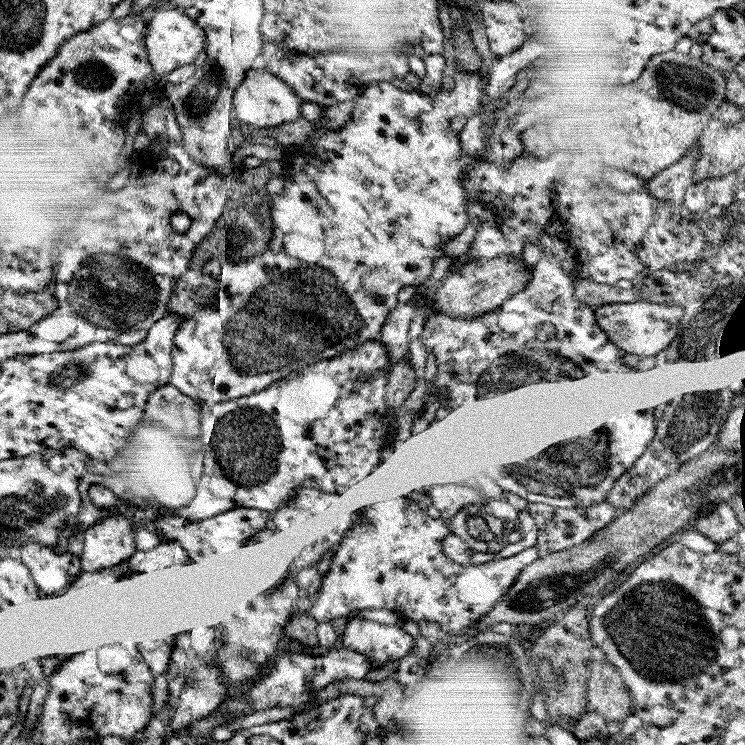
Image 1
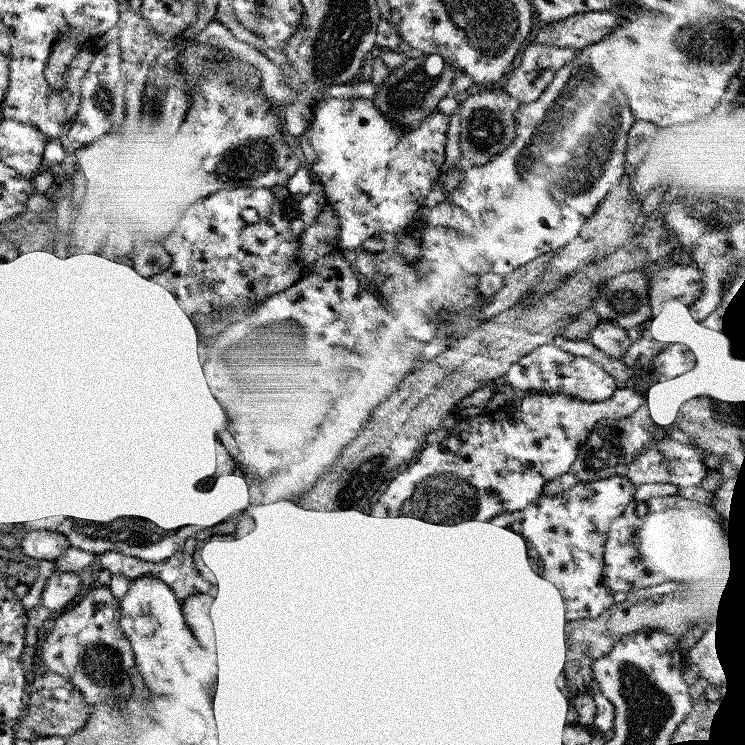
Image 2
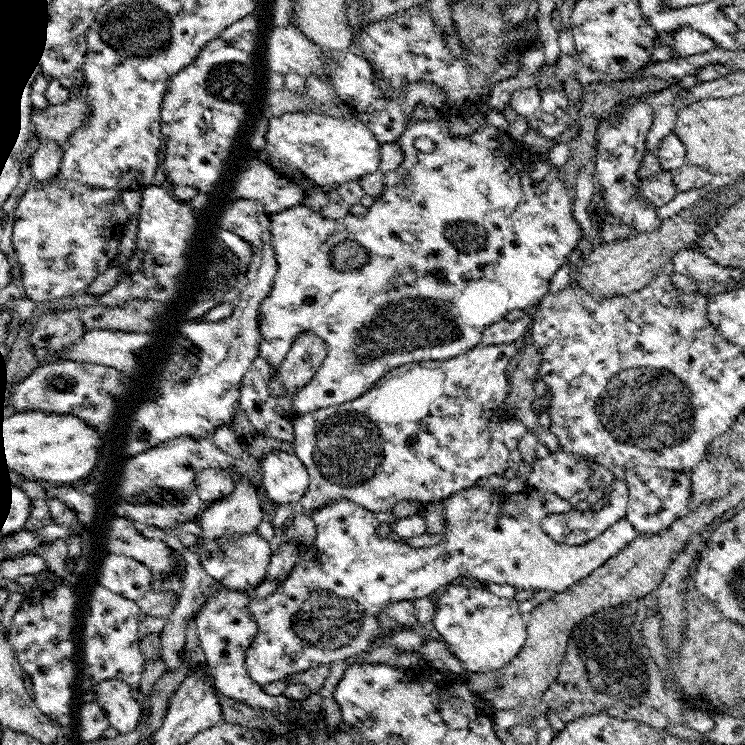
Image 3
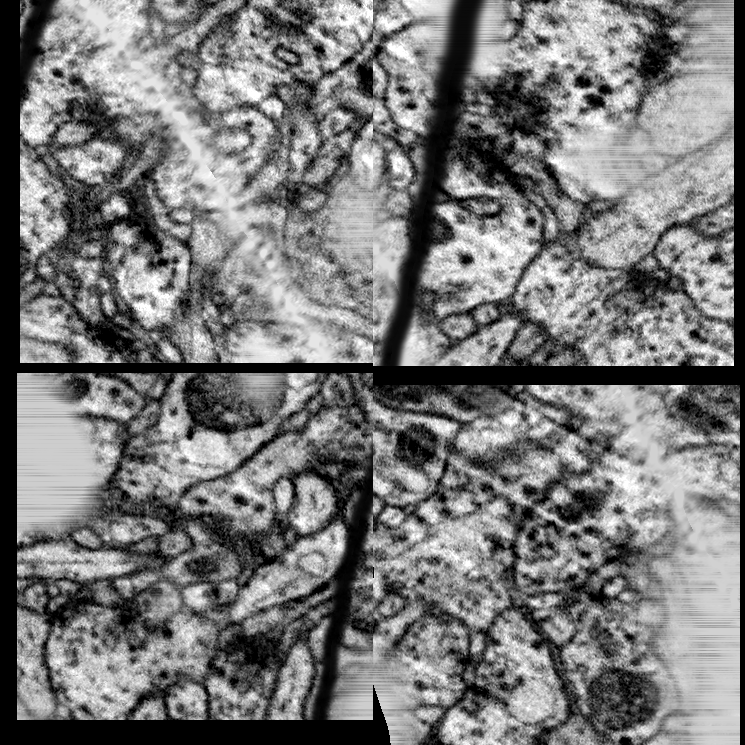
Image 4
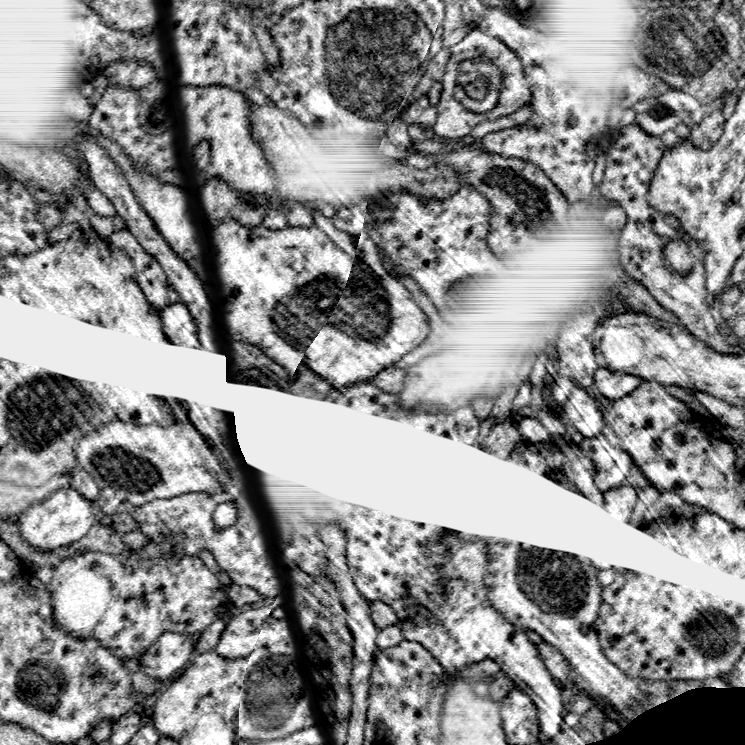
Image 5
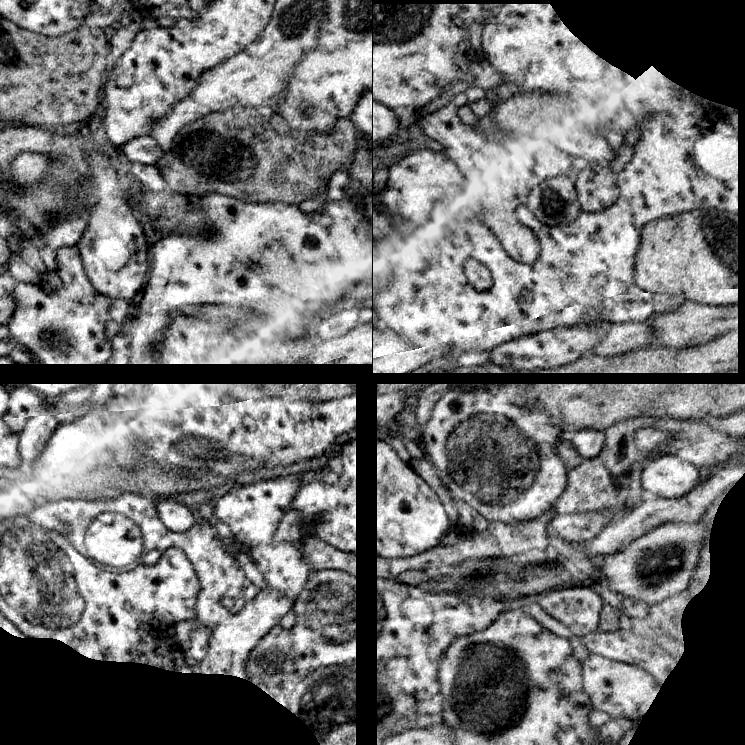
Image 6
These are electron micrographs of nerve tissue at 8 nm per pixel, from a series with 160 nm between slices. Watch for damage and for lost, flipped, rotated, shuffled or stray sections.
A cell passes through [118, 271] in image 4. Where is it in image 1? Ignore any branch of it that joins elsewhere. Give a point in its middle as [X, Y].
[382, 644]

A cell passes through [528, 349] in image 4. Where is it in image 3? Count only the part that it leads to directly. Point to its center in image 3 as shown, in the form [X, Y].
[519, 397]

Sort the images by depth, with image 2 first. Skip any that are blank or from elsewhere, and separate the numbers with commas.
2, 6, 5, 1, 3, 4

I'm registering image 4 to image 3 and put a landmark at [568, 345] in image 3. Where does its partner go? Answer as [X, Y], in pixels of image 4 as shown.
[550, 333]

